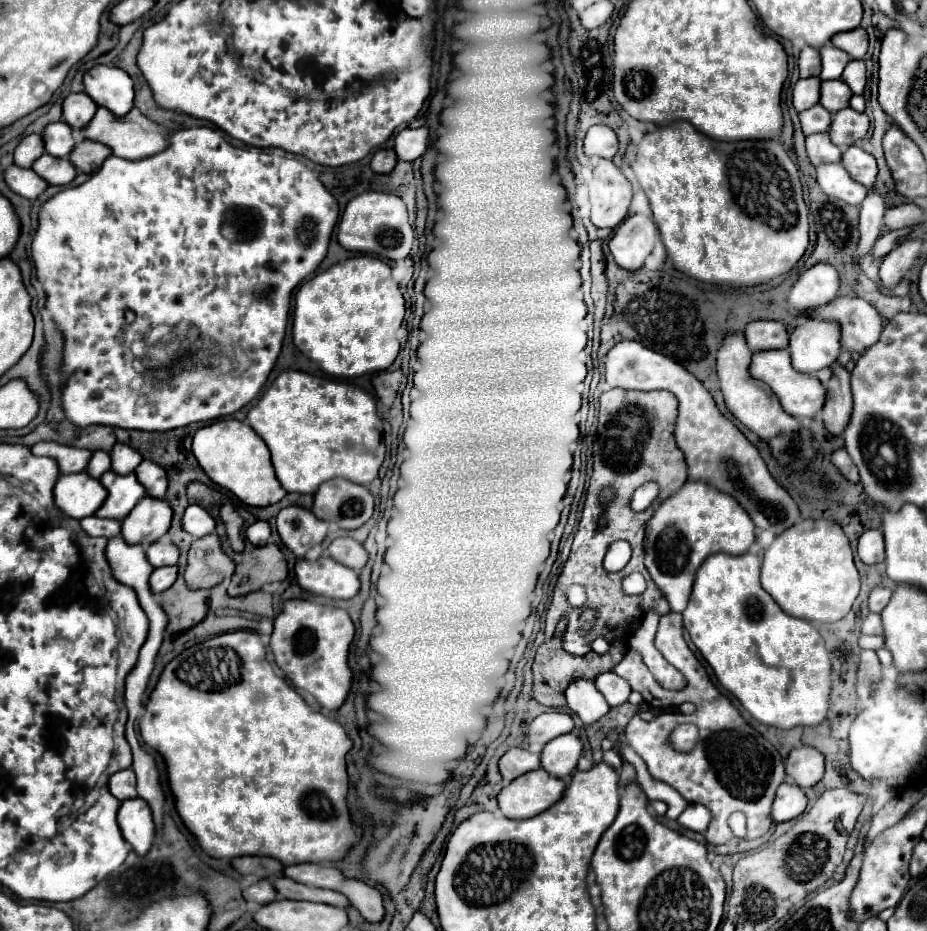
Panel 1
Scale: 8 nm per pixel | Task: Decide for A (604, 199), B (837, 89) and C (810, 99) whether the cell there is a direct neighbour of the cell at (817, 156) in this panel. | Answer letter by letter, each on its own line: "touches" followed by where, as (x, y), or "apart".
A: apart
B: apart
C: apart

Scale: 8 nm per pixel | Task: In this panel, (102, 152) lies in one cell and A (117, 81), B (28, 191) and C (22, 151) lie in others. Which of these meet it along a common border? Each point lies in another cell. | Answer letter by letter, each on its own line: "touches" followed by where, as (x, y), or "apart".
A: apart
B: apart
C: apart

